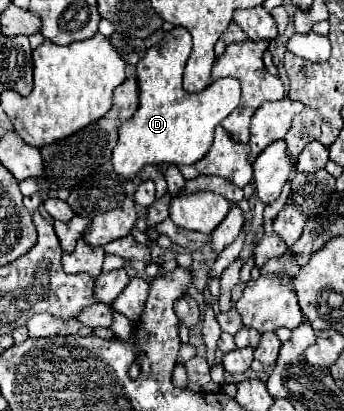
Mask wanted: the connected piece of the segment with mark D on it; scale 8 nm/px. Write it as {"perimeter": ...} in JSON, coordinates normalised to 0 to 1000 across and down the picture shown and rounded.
{"perimeter":[[[506,66],[500,71],[500,100],[471,100],[453,114],[436,114],[424,124],[424,139],[401,153],[395,163],[395,187],[407,202],[407,260],[401,270],[355,299],[349,309],[349,338],[343,353],[326,367],[326,406],[331,416],[360,431],[360,436],[390,436],[401,426],[401,416],[424,401],[564,401],[570,392],[581,392],[605,363],[610,348],[622,343],[622,314],[628,304],[657,290],[698,251],[698,202],[674,187],[651,187],[634,192],[622,202],[610,202],[587,226],[541,226],[529,217],[529,178],[535,178],[535,158],[541,144],[558,124],[558,90],[541,71],[529,66]]]}

